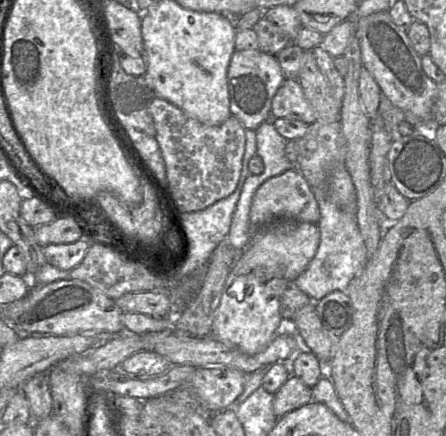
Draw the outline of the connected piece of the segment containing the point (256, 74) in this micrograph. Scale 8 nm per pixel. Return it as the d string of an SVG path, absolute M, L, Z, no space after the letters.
M260 49L235 51L227 72L231 114L237 117L246 129L256 130L267 120L273 122L272 99L285 78L275 54L262 52Z

